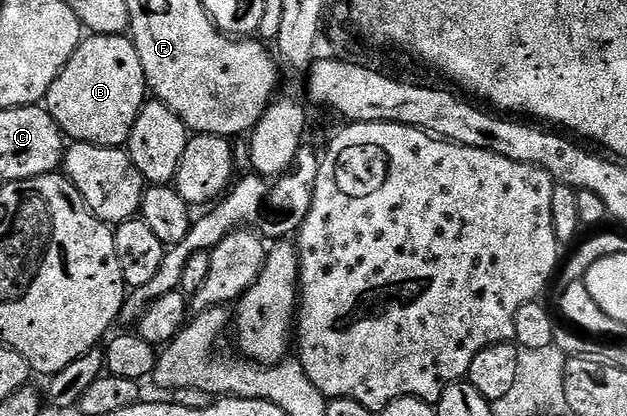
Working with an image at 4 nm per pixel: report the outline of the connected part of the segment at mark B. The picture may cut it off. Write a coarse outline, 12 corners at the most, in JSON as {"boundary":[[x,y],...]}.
{"boundary":[[125,34],[82,37],[43,105],[66,139],[121,148],[146,100]]}

